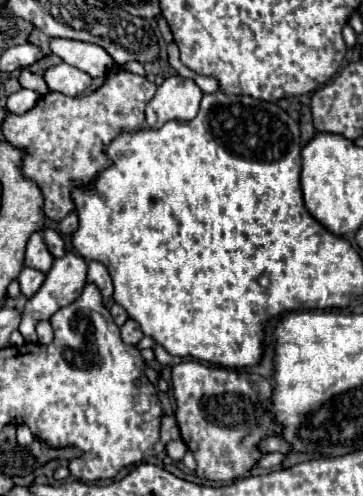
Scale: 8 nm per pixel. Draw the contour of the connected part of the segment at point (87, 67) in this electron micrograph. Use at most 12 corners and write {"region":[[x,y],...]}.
{"region":[[52,38],[62,62],[106,76],[114,60],[96,44]]}

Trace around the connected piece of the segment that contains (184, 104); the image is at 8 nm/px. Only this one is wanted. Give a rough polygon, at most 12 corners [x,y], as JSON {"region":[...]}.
{"region":[[182,76],[158,86],[146,108],[150,128],[192,120],[202,92]]}

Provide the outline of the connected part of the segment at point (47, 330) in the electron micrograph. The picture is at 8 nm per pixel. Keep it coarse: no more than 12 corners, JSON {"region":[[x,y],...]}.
{"region":[[48,320],[36,324],[38,342],[50,344],[54,338]]}

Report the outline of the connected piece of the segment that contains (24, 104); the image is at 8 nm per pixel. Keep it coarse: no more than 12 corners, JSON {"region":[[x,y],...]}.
{"region":[[22,88],[8,96],[6,108],[24,114],[40,98],[38,92]]}

